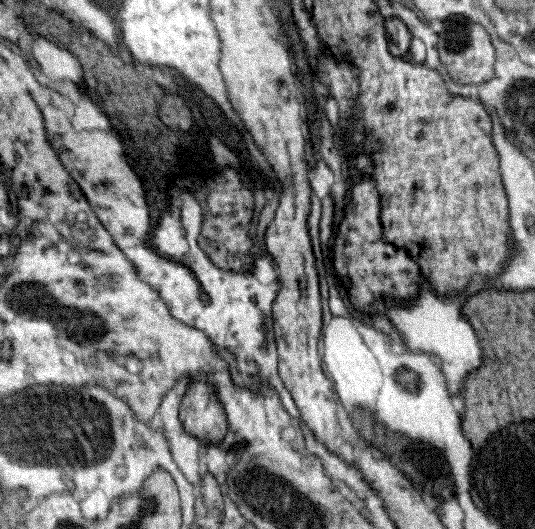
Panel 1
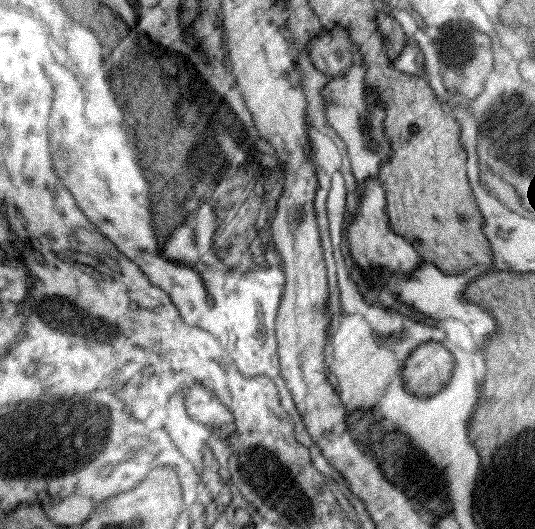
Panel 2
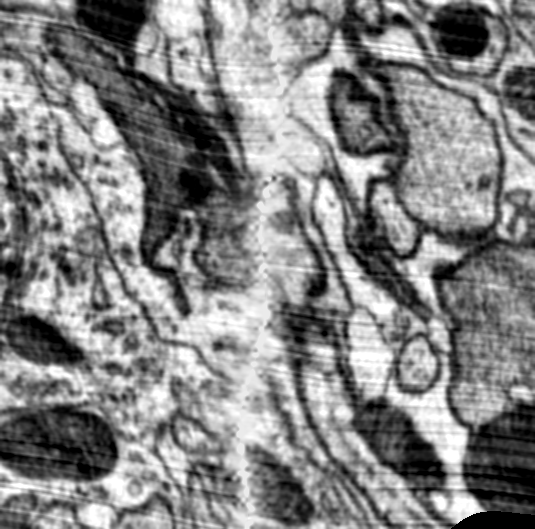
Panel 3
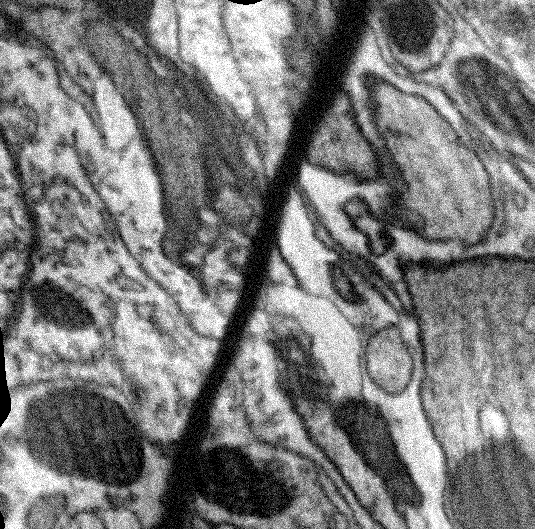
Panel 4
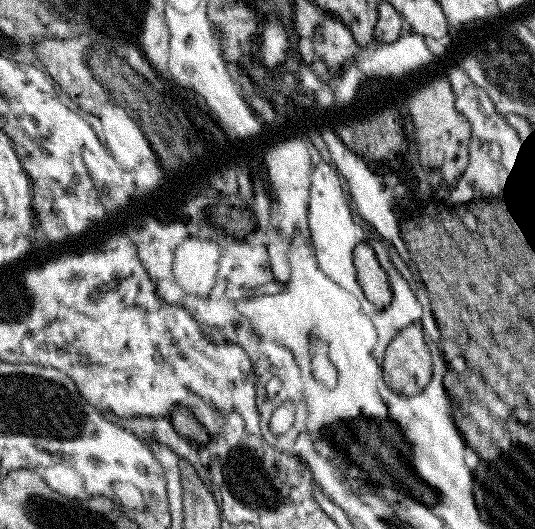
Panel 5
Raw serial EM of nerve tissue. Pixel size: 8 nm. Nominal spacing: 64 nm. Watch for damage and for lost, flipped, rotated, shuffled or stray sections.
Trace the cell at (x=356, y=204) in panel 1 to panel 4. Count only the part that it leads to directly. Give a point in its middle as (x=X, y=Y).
(x=369, y=223)

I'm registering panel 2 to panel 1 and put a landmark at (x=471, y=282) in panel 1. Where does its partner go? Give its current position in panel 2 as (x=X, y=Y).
(x=475, y=272)

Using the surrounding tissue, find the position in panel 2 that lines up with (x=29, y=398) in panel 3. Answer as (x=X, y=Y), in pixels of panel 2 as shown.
(x=38, y=384)

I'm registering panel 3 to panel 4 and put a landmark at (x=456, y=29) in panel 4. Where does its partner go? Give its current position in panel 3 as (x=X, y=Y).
(x=511, y=36)

